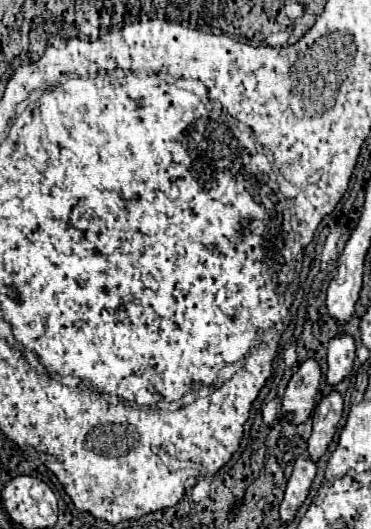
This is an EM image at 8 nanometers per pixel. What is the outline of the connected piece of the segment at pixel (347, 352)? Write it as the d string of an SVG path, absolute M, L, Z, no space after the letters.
M341 334L329 342L329 352L327 352L327 372L325 372L325 382L327 384L339 384L345 376L351 374L355 360L355 342L351 336Z

